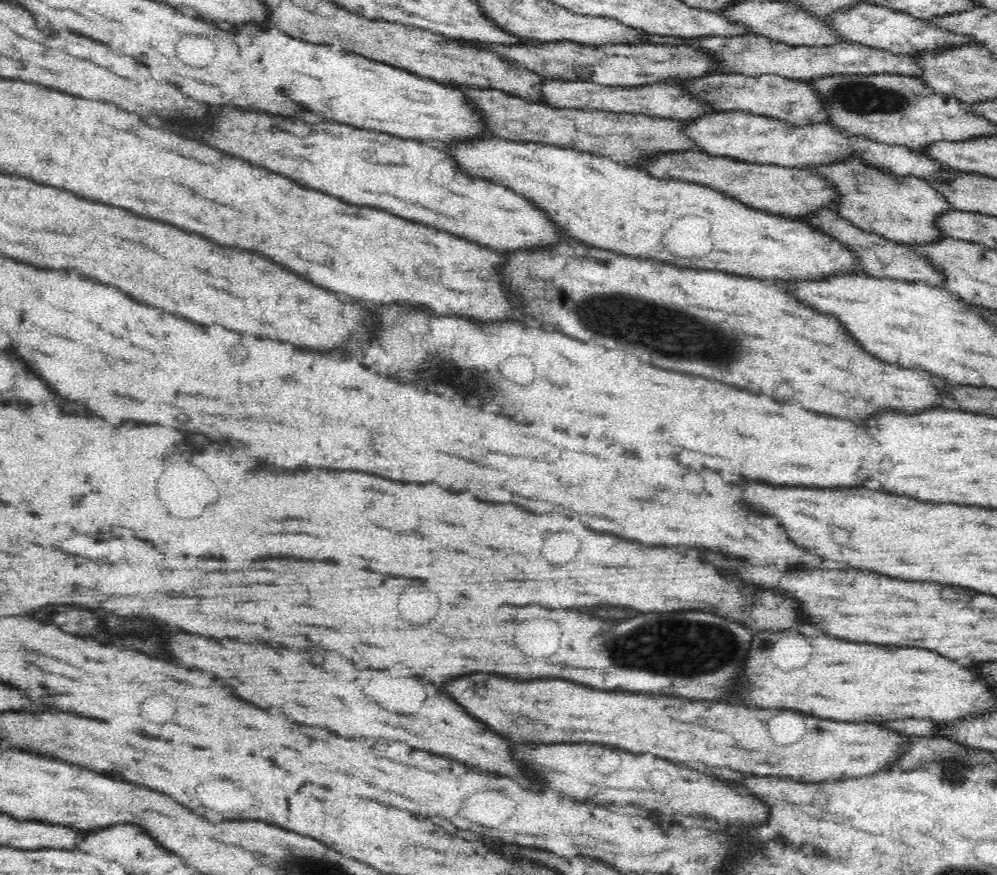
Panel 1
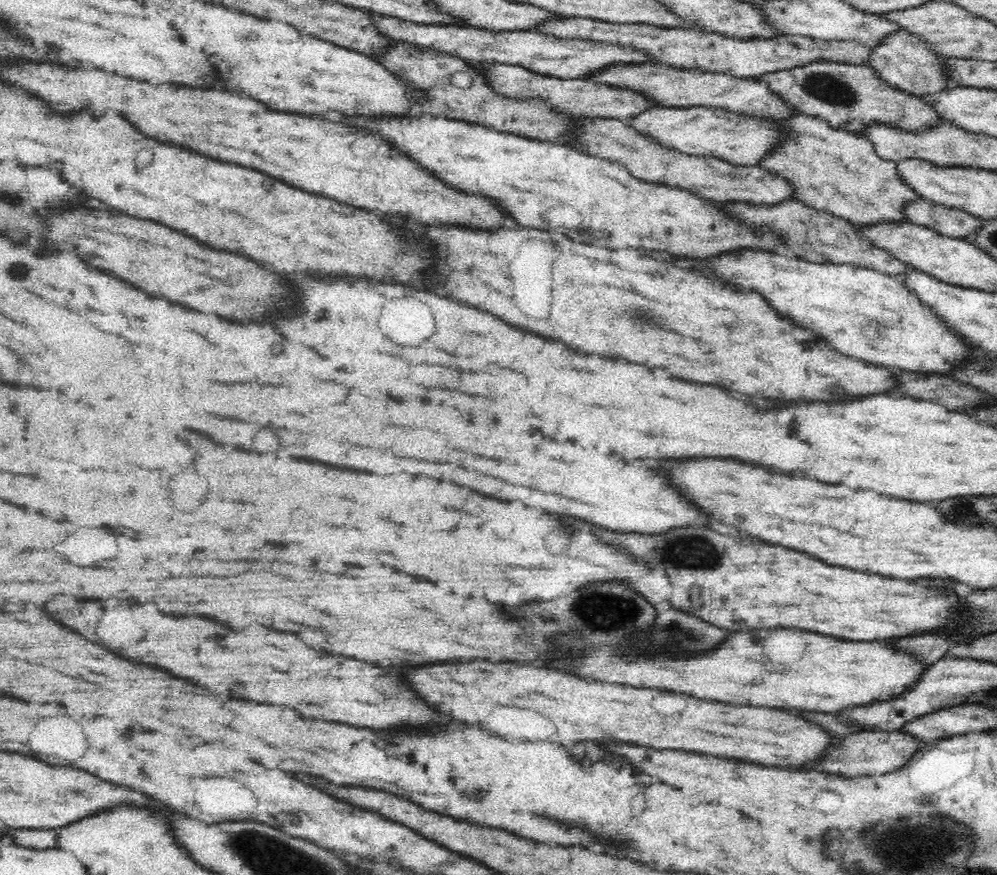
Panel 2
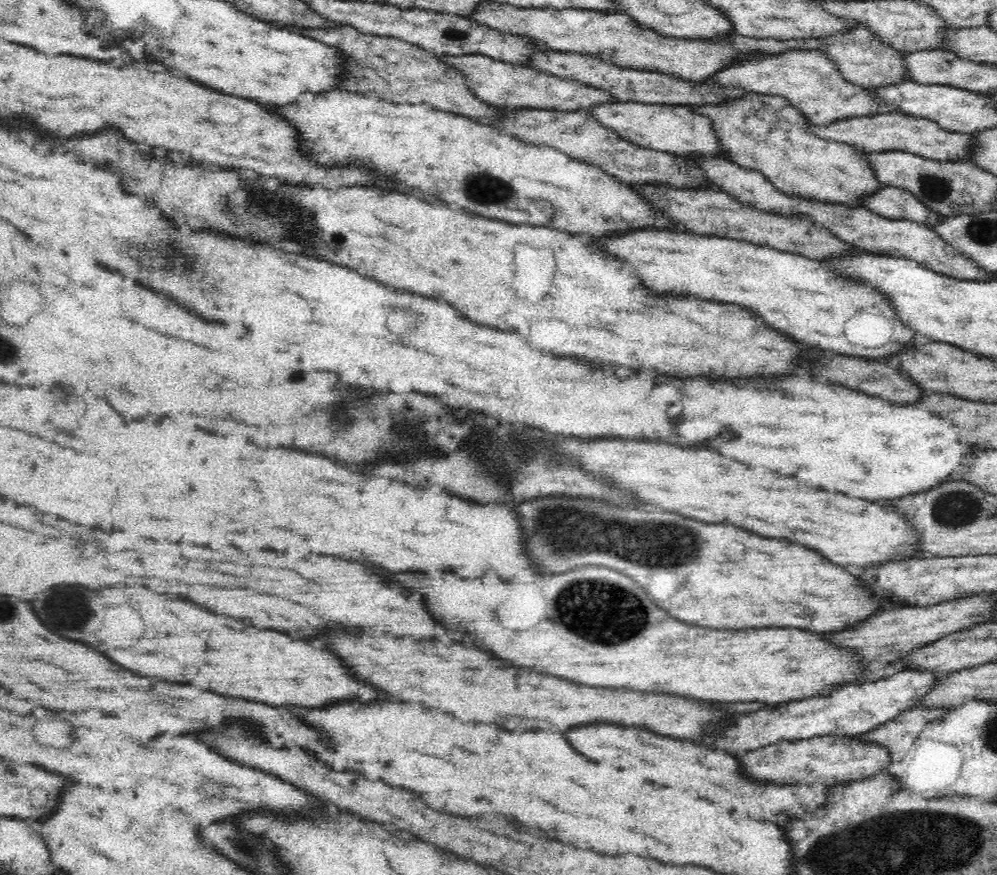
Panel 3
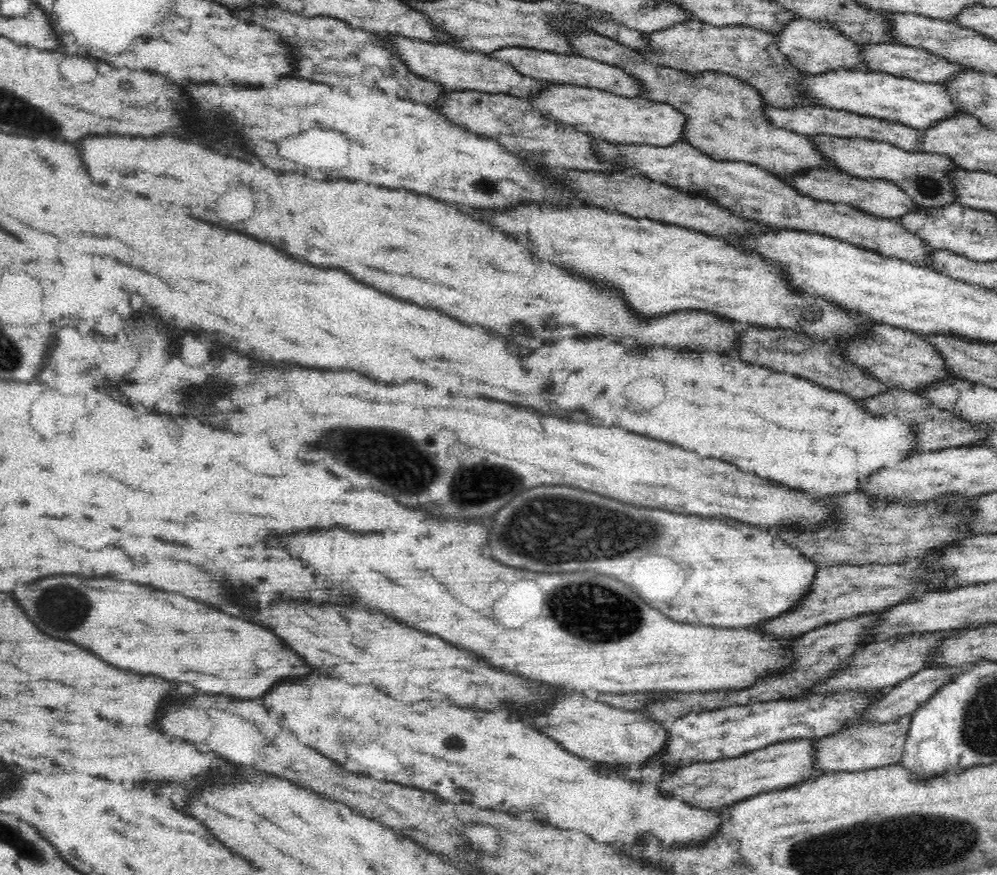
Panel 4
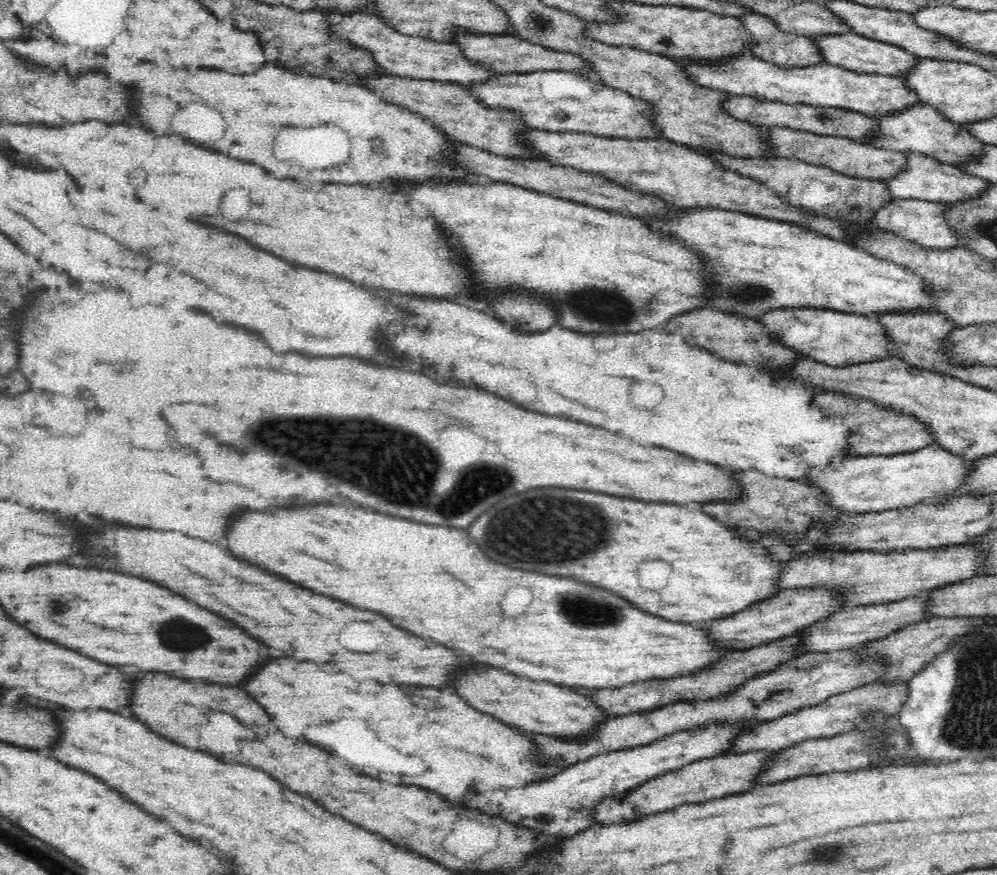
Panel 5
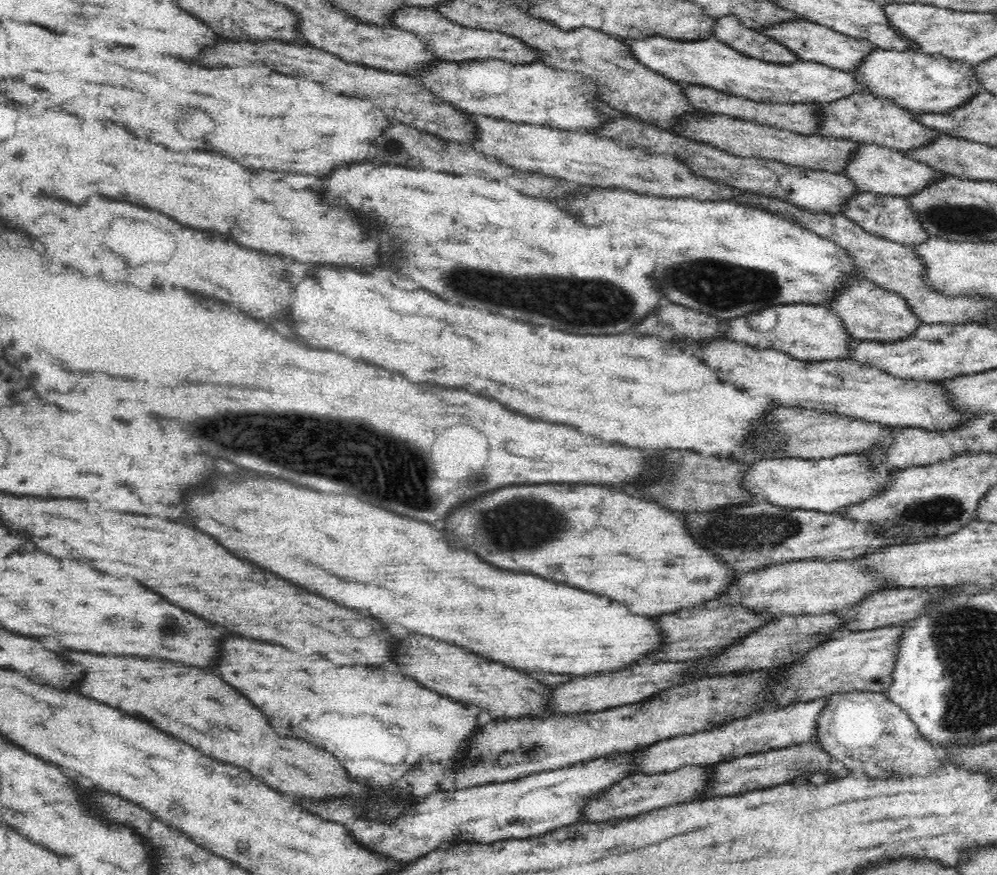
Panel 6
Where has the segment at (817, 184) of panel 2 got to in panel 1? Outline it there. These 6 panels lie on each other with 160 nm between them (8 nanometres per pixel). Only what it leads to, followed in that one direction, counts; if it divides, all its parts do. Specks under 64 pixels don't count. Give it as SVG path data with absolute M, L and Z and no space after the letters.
M857 158L808 169L826 177L839 190L837 212L868 234L878 234L897 244L916 246L934 244L949 237L939 227L939 219L954 208L928 181L916 177L893 177L862 164Z

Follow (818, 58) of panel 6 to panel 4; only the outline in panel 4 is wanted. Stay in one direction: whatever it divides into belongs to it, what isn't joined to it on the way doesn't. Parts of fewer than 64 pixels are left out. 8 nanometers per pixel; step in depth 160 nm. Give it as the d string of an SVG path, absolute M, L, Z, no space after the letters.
M894 42L891 45L885 44L864 44L863 45L864 66L859 70L882 71L897 77L911 78L918 82L944 84L958 78L958 74L968 73L972 68L960 63L955 63L929 50L902 45Z

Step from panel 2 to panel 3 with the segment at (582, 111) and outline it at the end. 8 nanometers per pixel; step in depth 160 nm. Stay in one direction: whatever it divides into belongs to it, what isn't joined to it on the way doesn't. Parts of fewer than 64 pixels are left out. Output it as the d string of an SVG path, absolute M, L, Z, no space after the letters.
M480 54L460 57L440 56L450 66L466 73L468 85L480 100L500 108L554 110L566 112L592 110L596 106L619 102L618 97L607 90L597 89L571 78L560 78L530 66L510 64Z

